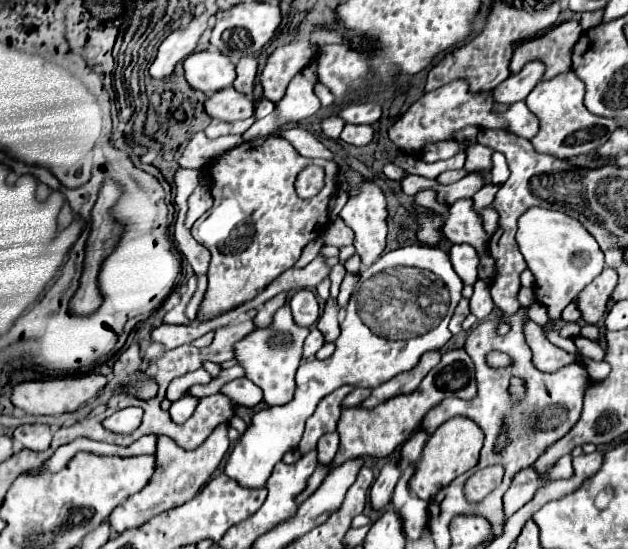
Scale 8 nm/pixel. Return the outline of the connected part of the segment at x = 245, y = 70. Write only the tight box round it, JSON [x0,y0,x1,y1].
[234,57,258,95]

